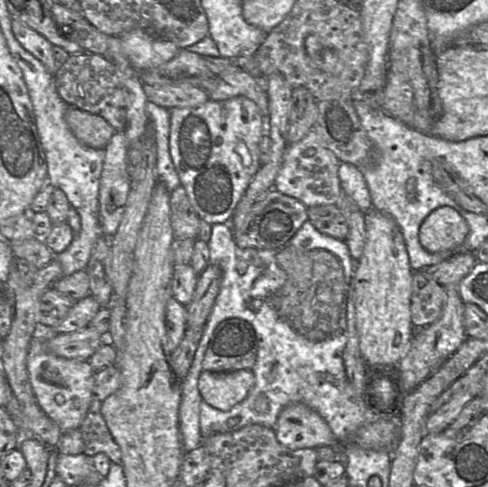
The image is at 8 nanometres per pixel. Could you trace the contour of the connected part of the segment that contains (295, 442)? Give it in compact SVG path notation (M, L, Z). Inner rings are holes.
M301 403L286 406L280 412L274 430L278 442L292 450L338 449L338 441L326 421L315 410Z

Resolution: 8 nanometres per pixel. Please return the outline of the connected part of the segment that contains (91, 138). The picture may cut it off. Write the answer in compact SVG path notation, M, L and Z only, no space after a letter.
M69 105L66 110L65 121L73 135L83 145L93 149L104 150L116 132L102 117L72 105Z

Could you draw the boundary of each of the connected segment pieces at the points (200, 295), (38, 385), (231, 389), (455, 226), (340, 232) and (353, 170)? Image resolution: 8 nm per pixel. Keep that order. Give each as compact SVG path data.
M209 265L198 277L190 303L186 307L187 327L204 327L220 290L222 270Z
M37 324L28 347L27 371L32 391L39 408L50 419L57 423L63 433L68 430L80 429L92 400L95 372L92 370L88 360L67 359L50 353L46 349L45 344L46 341L54 335L57 334L50 332L50 327Z
M252 370L214 373L202 371L198 379L201 399L211 407L229 411L243 401L255 384Z
M451 207L434 210L422 223L419 241L430 253L460 252L469 234L465 219Z
M320 205L308 208L308 221L322 234L345 241L348 235L346 220L336 205Z
M341 163L338 176L342 193L349 196L365 214L374 209L370 193L359 168L349 163Z

